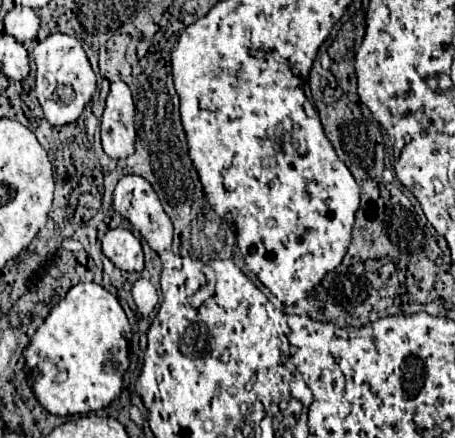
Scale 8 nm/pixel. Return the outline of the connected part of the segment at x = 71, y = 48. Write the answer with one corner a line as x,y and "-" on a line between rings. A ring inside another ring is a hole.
56,32
46,40
38,42
32,54
36,62
36,96
46,120
52,126
74,122
82,114
96,90
96,76
82,50
82,44
74,36

